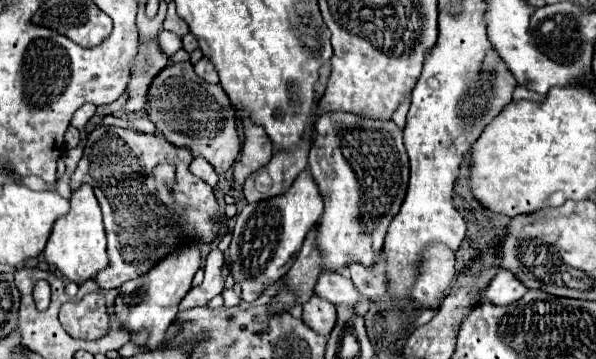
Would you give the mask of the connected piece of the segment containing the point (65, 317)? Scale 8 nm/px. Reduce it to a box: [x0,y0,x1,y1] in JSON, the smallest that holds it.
[60,294,108,340]

